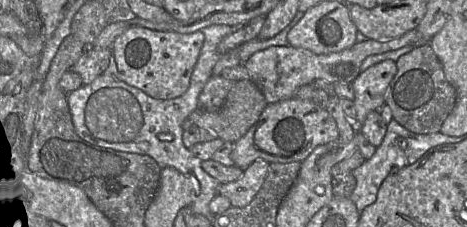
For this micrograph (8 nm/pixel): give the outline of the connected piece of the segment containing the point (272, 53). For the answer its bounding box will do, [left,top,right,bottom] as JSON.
[241,29,428,104]

